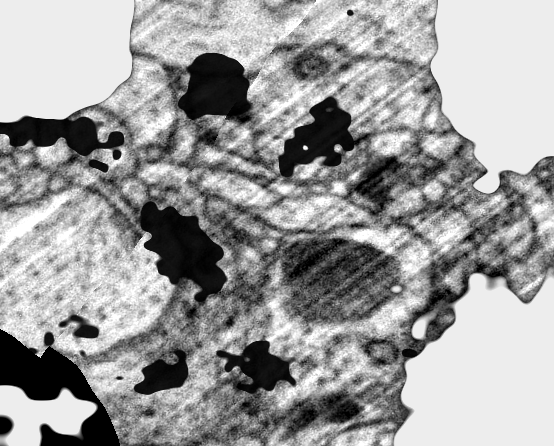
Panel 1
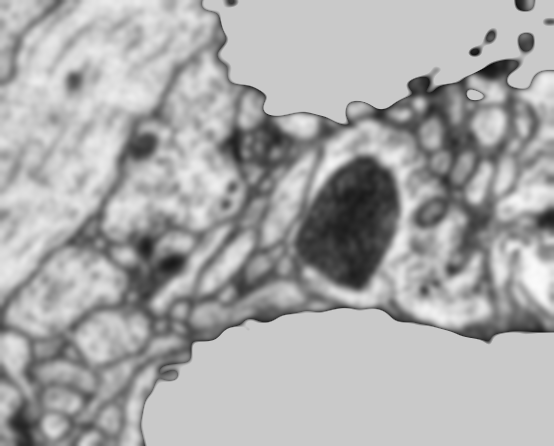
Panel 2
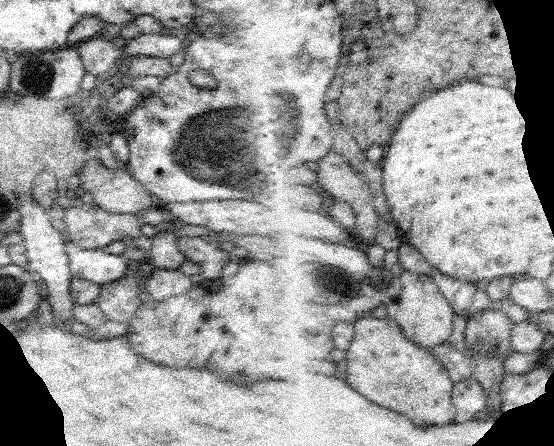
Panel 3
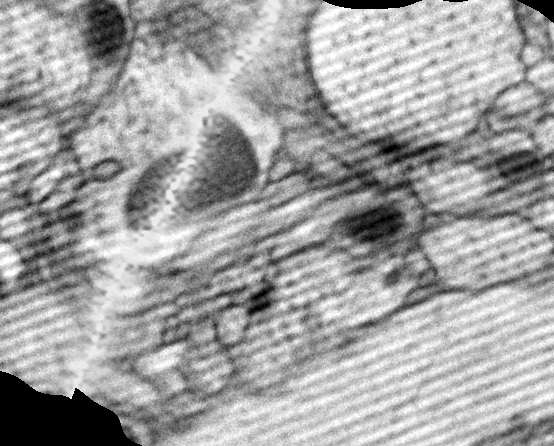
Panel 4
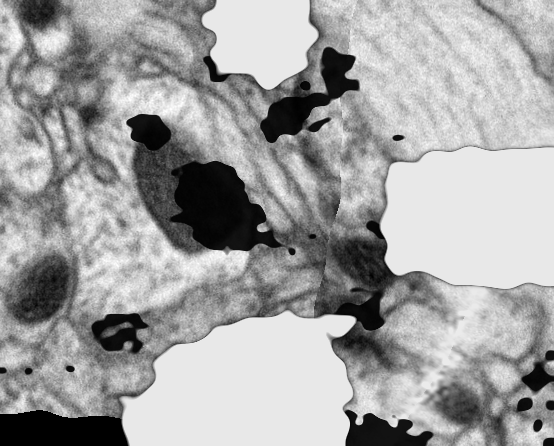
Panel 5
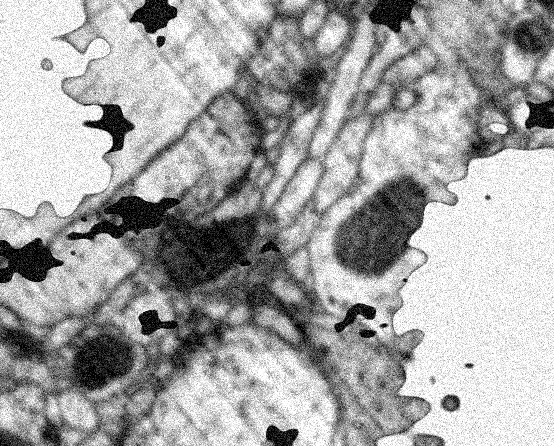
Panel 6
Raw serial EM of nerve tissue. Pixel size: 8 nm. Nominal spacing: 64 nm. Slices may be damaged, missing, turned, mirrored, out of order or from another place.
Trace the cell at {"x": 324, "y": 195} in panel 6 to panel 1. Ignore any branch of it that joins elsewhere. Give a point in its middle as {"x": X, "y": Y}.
{"x": 313, "y": 214}

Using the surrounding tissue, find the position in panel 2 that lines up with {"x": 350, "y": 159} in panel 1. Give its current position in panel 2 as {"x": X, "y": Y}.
{"x": 243, "y": 152}

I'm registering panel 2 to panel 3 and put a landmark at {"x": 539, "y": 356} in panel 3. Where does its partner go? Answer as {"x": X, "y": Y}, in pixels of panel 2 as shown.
{"x": 32, "y": 429}

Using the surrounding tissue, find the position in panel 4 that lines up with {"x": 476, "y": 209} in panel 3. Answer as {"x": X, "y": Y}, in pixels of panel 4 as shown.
{"x": 426, "y": 76}

